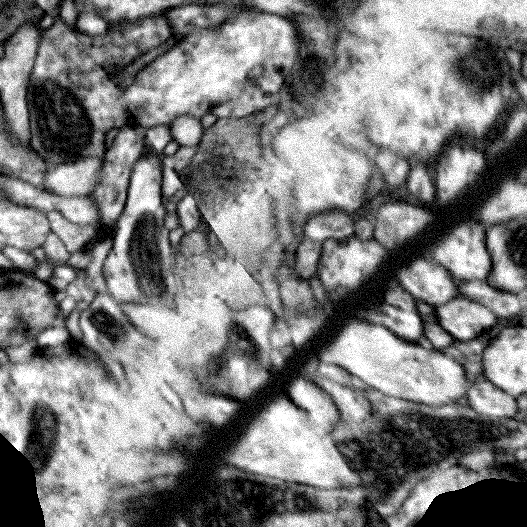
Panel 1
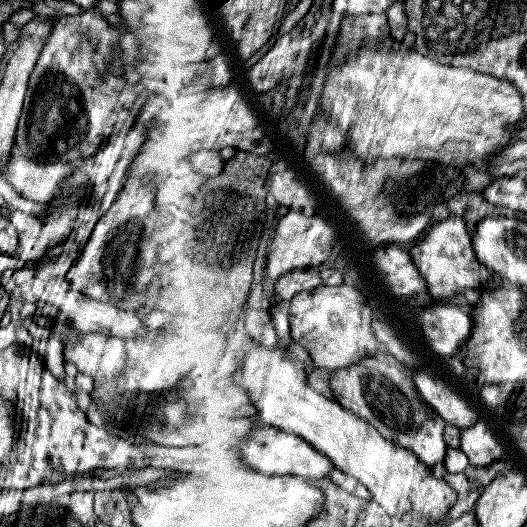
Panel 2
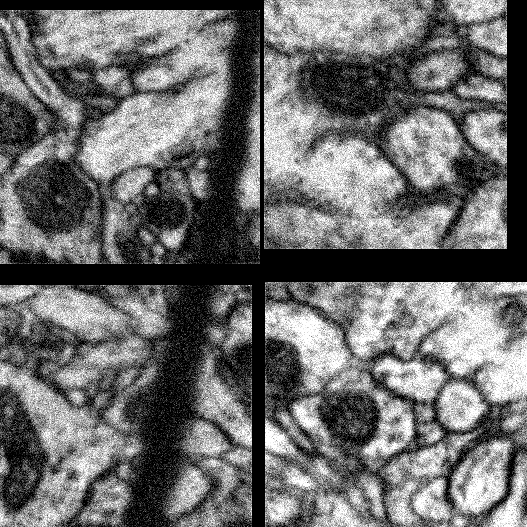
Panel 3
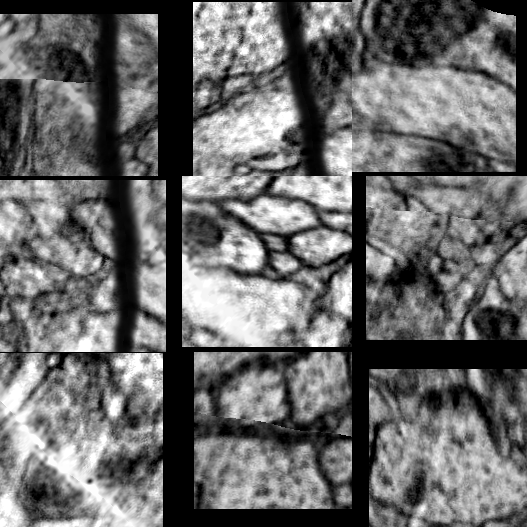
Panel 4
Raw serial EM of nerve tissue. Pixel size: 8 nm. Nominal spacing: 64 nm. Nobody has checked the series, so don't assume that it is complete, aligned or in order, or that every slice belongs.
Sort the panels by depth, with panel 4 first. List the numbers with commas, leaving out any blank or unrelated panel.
4, 1, 2, 3

